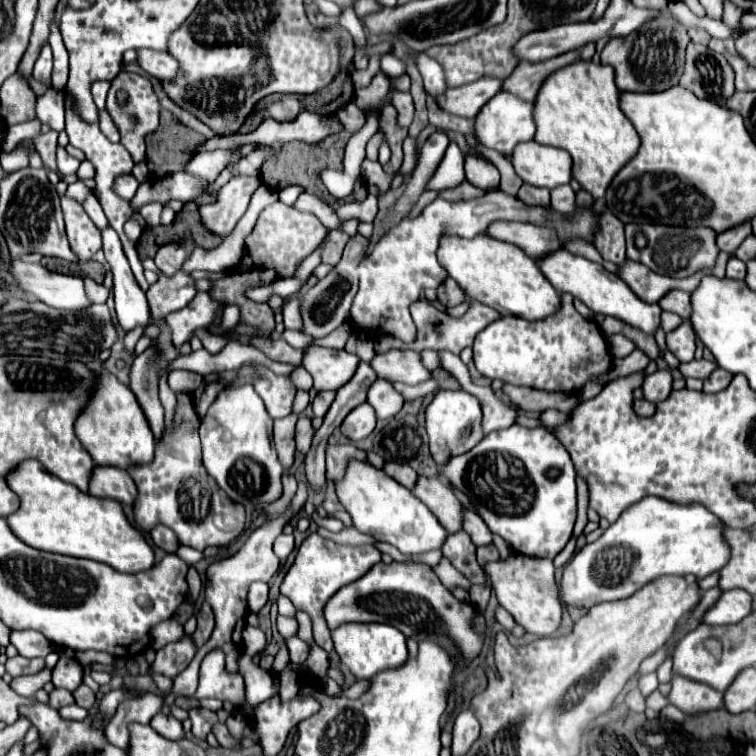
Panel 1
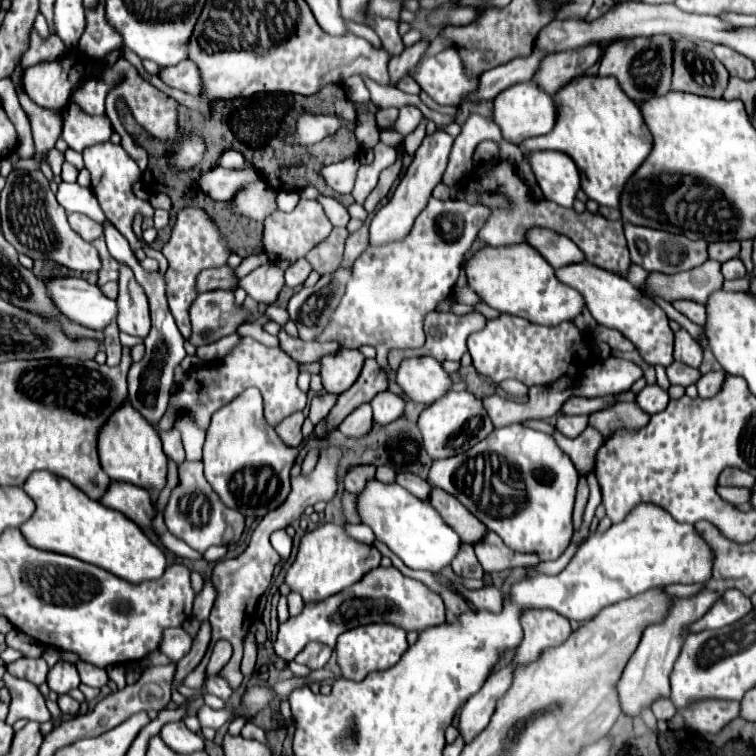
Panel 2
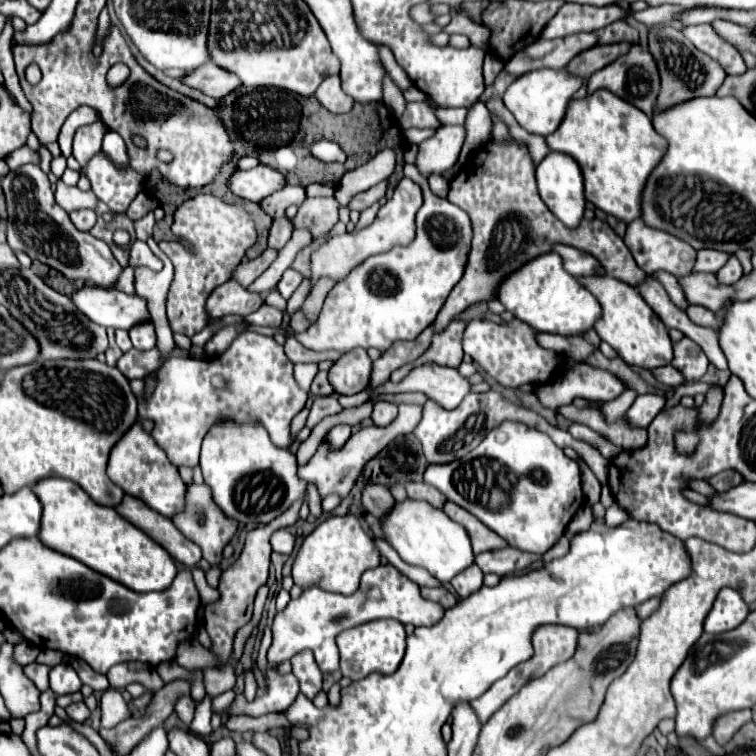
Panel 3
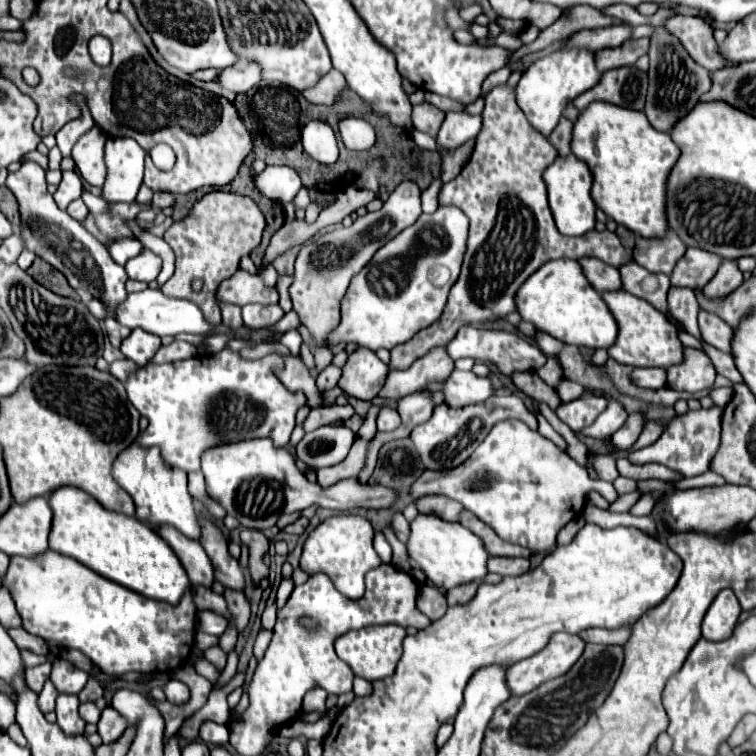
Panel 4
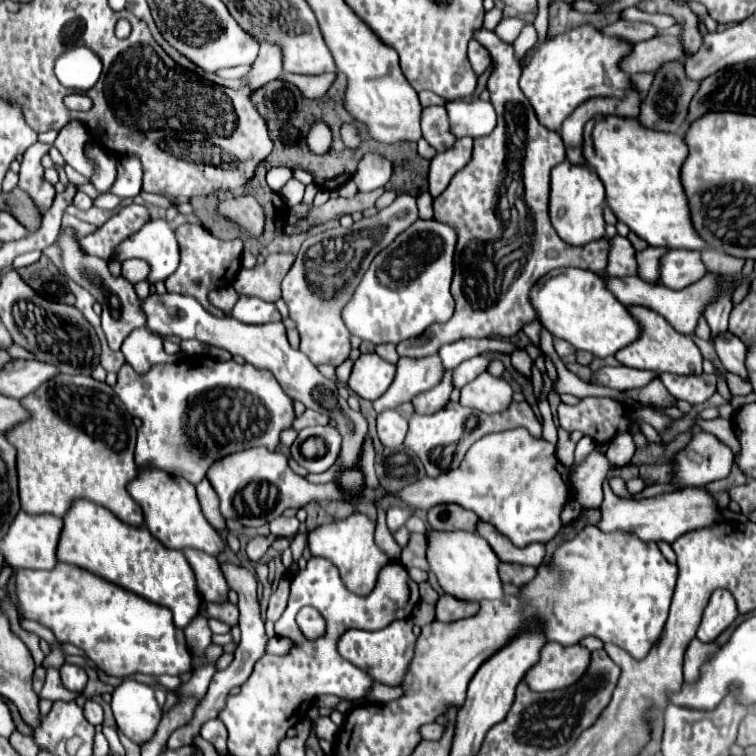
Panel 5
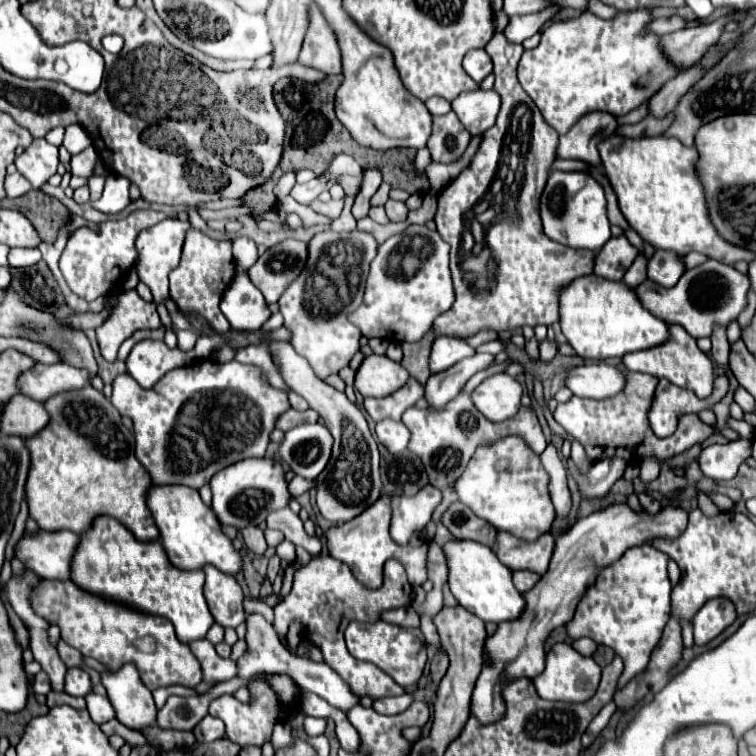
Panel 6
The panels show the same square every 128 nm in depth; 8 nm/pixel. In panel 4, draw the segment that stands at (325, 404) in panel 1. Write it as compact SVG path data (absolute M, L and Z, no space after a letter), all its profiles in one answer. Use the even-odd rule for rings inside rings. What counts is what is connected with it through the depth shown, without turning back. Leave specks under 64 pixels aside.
M332 404L332 406L320 406L320 408L312 408L310 410L310 416L306 418L304 422L304 430L306 432L312 432L320 426L326 426L326 424L332 424L336 420L346 420L354 414L354 410L350 406L338 406L338 404Z

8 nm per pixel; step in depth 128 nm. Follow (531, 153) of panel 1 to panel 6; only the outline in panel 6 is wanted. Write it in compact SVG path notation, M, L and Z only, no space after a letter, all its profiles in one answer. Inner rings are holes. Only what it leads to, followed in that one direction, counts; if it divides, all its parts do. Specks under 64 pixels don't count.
M552 172L540 200L540 216L546 236L570 248L600 250L610 238L604 188L588 172Z

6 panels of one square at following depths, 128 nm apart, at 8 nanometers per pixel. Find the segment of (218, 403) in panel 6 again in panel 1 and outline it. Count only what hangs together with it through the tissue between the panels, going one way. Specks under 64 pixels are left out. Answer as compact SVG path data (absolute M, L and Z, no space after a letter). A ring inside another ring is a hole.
M244 364L242 366L242 374L234 384L254 384L256 392L260 394L260 398L266 404L268 414L276 420L276 418L284 418L292 412L292 402L294 402L294 386L290 382L288 376L276 376L274 372L258 366L258 364ZM254 372L258 374L258 378L254 378Z

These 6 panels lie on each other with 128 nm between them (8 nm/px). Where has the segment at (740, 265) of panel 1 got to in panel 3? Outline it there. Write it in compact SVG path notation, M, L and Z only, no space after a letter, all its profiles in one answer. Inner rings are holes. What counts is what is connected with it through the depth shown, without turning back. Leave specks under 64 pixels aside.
M732 254L730 260L718 270L718 280L720 280L722 284L734 284L734 282L740 280L740 278L742 278L742 266L740 266L738 258Z

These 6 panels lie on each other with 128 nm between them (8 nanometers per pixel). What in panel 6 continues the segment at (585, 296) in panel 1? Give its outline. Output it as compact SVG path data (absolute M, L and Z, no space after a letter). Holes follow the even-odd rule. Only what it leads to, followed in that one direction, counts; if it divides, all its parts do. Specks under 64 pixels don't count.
M670 324L670 332L672 334L664 344L656 348L648 348L644 352L632 352L624 356L622 358L624 366L632 372L646 372L656 378L666 378L680 388L690 388L692 392L696 392L696 396L706 398L712 392L712 382L714 382L710 358L696 346L696 340L688 336L688 332L684 332L684 328L680 328L678 324Z

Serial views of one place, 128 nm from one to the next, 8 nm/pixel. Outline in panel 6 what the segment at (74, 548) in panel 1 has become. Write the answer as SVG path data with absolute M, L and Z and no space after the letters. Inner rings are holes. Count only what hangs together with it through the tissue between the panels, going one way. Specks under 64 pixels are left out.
M96 516L92 526L80 536L76 552L72 556L72 580L94 594L124 602L148 614L168 618L180 642L204 638L214 618L204 598L204 572L176 568L160 542L140 542L130 530L126 530L112 516Z

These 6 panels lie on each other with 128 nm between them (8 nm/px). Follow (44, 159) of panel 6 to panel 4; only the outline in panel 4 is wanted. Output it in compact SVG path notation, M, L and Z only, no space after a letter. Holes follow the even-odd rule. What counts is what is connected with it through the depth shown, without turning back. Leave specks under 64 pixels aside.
M28 160L22 164L18 172L10 172L6 178L6 186L16 196L20 208L22 218L20 238L24 240L26 250L34 252L38 258L46 260L56 270L60 270L68 278L72 288L86 288L92 296L102 298L104 304L108 306L124 300L126 296L124 284L128 280L124 266L116 264L108 248L104 248L104 244L96 240L80 222L72 220L66 212L62 212L56 206L52 194L48 194L46 188L46 174L36 162ZM108 318L104 324L106 324L106 332L108 332L108 338L110 338L110 344L114 348L120 348L122 340L130 334L130 328L124 328L124 326L116 324L116 320L112 320L112 318Z

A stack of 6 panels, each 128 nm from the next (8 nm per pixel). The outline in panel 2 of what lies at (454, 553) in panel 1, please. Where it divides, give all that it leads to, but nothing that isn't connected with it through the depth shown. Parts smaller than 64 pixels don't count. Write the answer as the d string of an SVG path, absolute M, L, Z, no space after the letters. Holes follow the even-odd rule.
M460 544L460 550L456 554L456 558L452 560L452 568L458 576L464 576L464 578L482 578L484 576L484 570L474 554L474 548L472 544Z

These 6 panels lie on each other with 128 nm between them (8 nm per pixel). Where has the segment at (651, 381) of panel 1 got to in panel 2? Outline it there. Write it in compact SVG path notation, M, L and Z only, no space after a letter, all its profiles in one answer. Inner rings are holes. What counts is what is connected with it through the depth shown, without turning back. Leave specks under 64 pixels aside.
M650 384L650 386L644 386L644 390L638 394L636 402L640 404L640 408L644 412L656 414L668 406L668 392L664 388L660 388L658 384Z

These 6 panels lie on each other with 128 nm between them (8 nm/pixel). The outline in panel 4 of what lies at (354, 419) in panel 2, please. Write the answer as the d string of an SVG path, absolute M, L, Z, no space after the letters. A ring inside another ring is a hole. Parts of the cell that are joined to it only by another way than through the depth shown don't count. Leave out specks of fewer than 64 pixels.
M322 426L302 438L302 442L296 446L296 454L302 462L316 470L334 466L348 456L354 438L356 434L348 426ZM314 442L320 442L320 446L316 452L310 452L310 446Z

